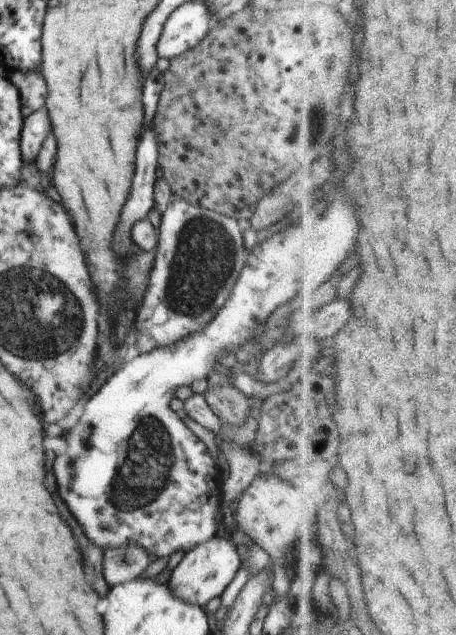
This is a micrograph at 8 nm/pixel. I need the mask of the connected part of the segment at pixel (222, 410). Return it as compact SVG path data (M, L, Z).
M232 383L208 388L203 395L223 424L238 426L249 415L248 397Z

